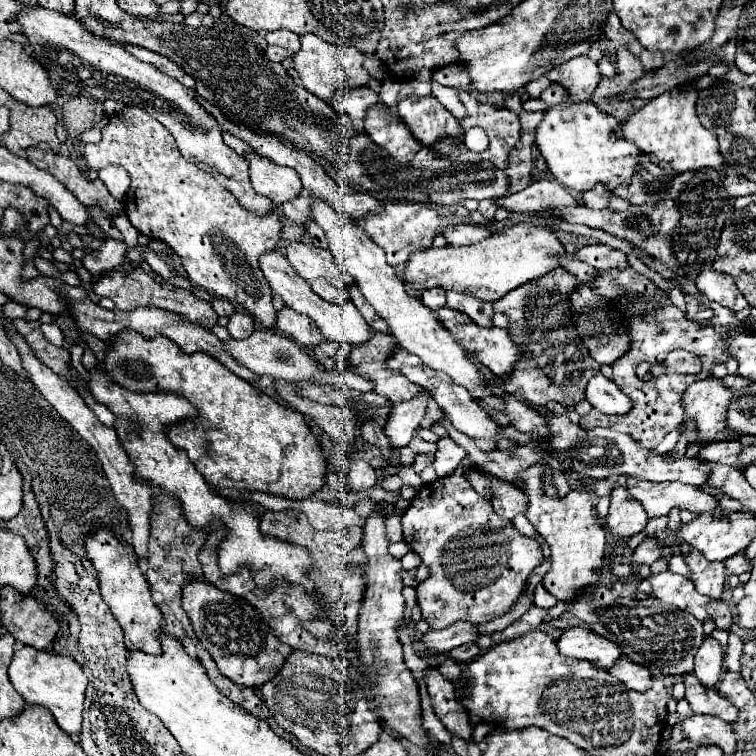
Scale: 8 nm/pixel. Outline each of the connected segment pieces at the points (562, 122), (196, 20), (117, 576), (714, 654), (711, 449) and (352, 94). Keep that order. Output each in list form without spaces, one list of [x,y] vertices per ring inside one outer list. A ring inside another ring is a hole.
[[[568,103],[568,107],[554,105],[554,107],[546,109],[544,119],[536,127],[536,145],[542,153],[542,157],[546,159],[546,165],[550,169],[550,173],[554,175],[554,179],[558,183],[562,183],[564,187],[578,191],[578,193],[590,191],[596,183],[606,183],[608,189],[616,189],[616,185],[620,185],[624,181],[630,183],[630,177],[638,163],[636,157],[640,155],[638,147],[634,147],[634,143],[630,143],[622,137],[620,123],[612,115],[598,111],[598,107],[594,107],[594,103]]]
[[[194,11],[194,13],[190,13],[190,15],[184,17],[184,23],[190,25],[190,27],[204,27],[204,25],[212,27],[214,25],[214,17],[212,15],[202,15],[202,13]]]
[[[100,529],[96,535],[86,539],[86,551],[88,551],[88,557],[90,557],[96,573],[98,573],[102,599],[106,601],[112,615],[120,623],[128,641],[134,645],[134,649],[140,649],[144,653],[152,653],[152,655],[160,655],[162,653],[162,649],[160,649],[162,647],[160,645],[162,613],[150,597],[150,587],[148,587],[146,577],[138,569],[138,557],[136,557],[134,549],[128,543],[124,545],[110,531]]]
[[[706,637],[694,657],[694,675],[702,685],[714,687],[722,679],[722,645]]]
[[[732,441],[706,443],[698,455],[704,461],[720,461],[726,465],[738,465],[738,443],[732,443]]]
[[[352,87],[350,91],[340,91],[334,95],[334,107],[346,113],[350,119],[364,117],[366,107],[372,103],[380,103],[380,97],[370,87]]]

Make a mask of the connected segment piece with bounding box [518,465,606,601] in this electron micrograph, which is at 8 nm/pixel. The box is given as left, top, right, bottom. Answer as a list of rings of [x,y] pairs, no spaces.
[[[534,465],[522,471],[522,479],[526,479],[526,487],[518,489],[528,497],[526,517],[552,549],[552,567],[544,575],[542,585],[560,601],[574,599],[584,587],[598,581],[606,547],[604,527],[594,513],[592,497],[586,487],[570,489],[568,495],[560,497],[552,481],[552,473],[546,473],[546,465]]]

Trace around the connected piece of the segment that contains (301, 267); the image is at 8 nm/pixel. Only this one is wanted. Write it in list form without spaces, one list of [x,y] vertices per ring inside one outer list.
[[[290,241],[284,249],[284,257],[306,281],[326,277],[338,289],[348,289],[354,283],[352,277],[334,263],[334,255],[330,249],[316,249],[302,241]]]

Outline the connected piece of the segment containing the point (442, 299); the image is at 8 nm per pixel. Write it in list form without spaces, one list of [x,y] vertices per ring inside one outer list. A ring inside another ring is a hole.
[[[440,287],[424,289],[422,295],[420,295],[420,299],[422,299],[422,303],[424,303],[426,307],[430,307],[432,311],[446,307],[446,295],[444,295],[444,291],[442,291]]]

